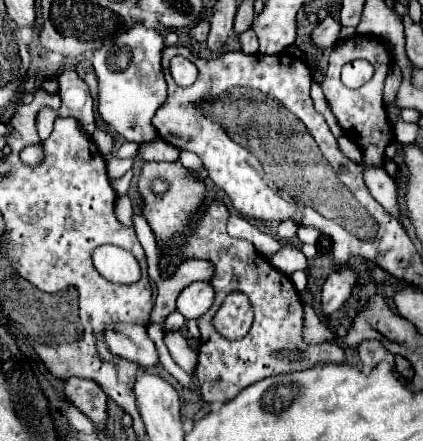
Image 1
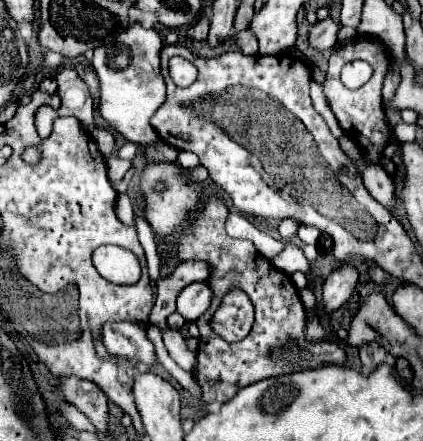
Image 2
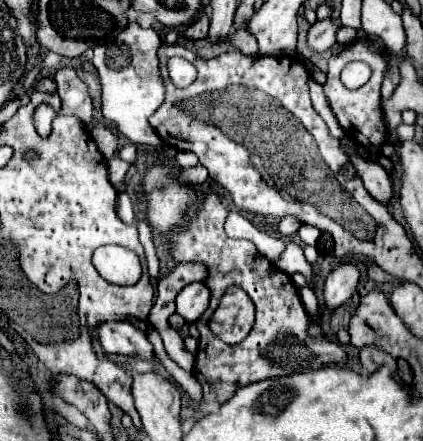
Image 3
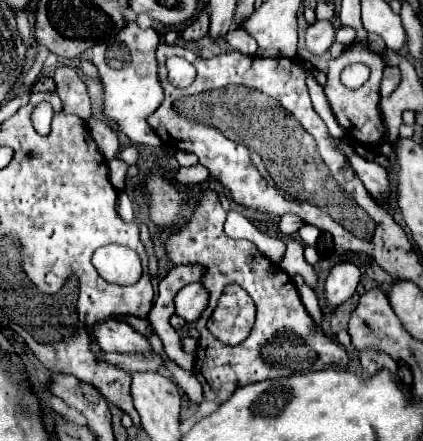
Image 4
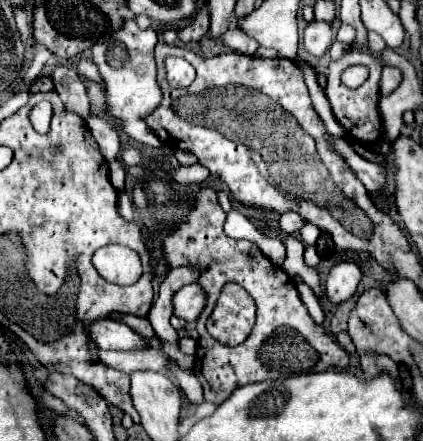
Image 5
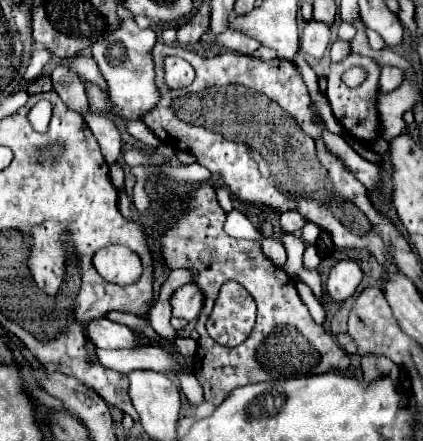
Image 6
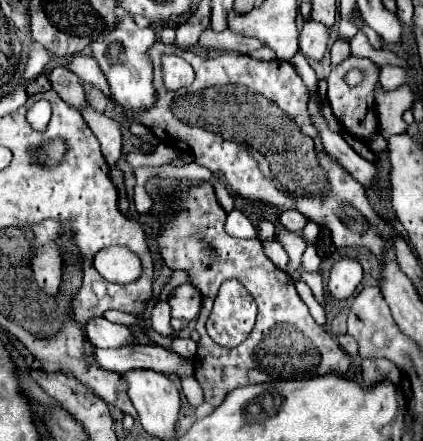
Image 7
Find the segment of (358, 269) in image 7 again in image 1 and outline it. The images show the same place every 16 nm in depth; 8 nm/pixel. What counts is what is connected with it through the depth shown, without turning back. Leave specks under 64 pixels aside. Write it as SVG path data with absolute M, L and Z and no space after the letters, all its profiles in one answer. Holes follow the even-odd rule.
M342 266L336 272L332 272L324 286L322 286L322 302L320 302L320 312L324 316L330 316L336 312L352 294L356 286L358 274L350 266Z

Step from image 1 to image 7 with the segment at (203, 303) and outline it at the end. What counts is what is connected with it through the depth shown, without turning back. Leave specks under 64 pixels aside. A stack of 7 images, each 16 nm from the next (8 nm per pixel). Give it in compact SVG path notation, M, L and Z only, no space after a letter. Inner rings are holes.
M184 284L170 292L168 304L172 318L192 320L200 310L200 294L196 294L196 288L192 288L190 284Z

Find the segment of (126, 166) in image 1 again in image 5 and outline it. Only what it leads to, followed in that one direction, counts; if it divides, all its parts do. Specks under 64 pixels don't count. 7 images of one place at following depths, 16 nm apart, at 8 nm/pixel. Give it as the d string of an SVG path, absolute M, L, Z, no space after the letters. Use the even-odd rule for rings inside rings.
M116 160L114 164L110 164L110 180L112 180L112 184L120 190L122 186L124 186L124 176L126 176L126 172L124 172L124 166Z

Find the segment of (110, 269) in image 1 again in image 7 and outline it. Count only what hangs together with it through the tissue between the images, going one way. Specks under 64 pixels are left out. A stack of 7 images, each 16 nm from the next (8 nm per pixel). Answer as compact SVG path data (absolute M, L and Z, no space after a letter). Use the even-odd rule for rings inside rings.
M122 246L99 251L94 257L94 266L104 279L120 284L137 280L142 271L139 258Z

